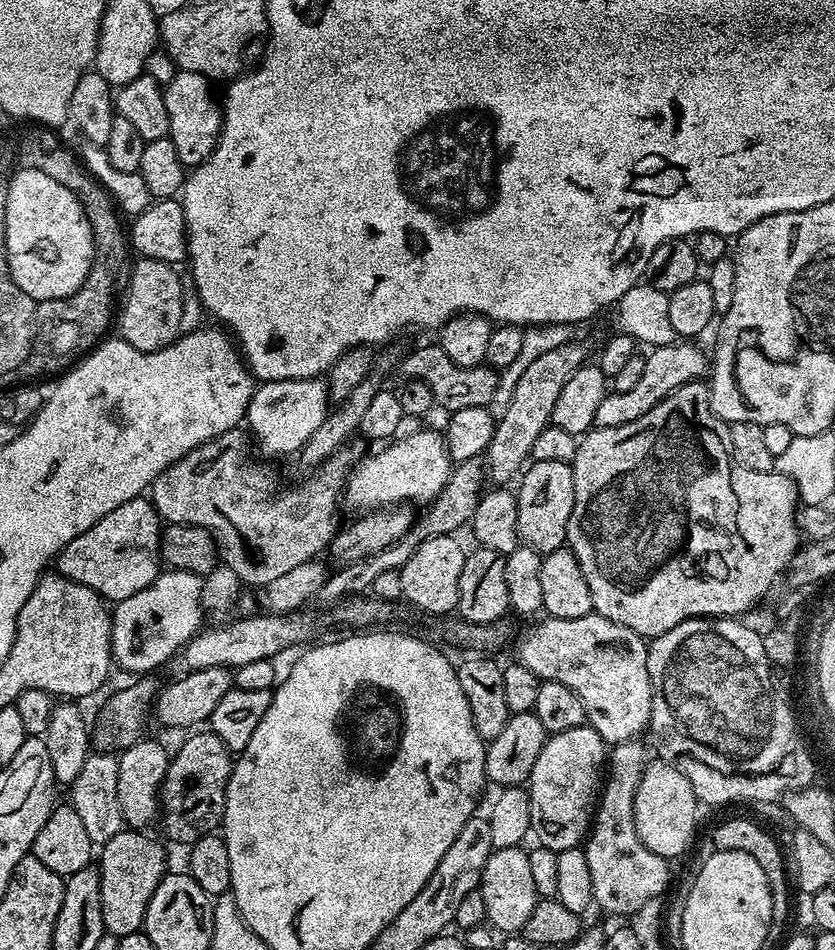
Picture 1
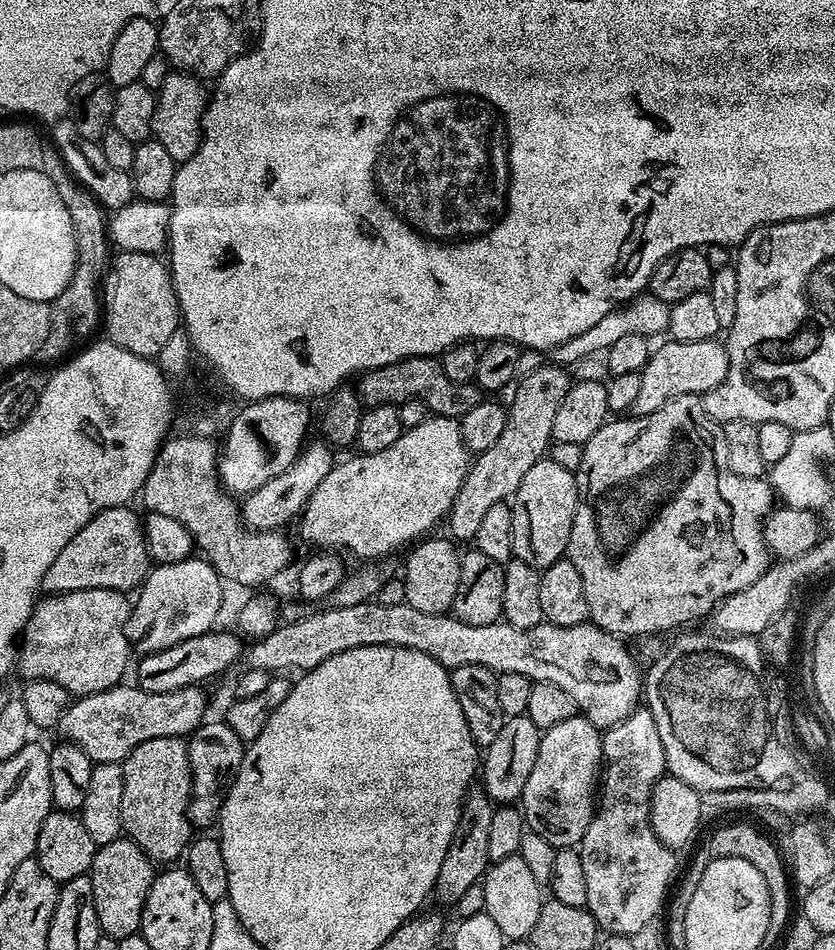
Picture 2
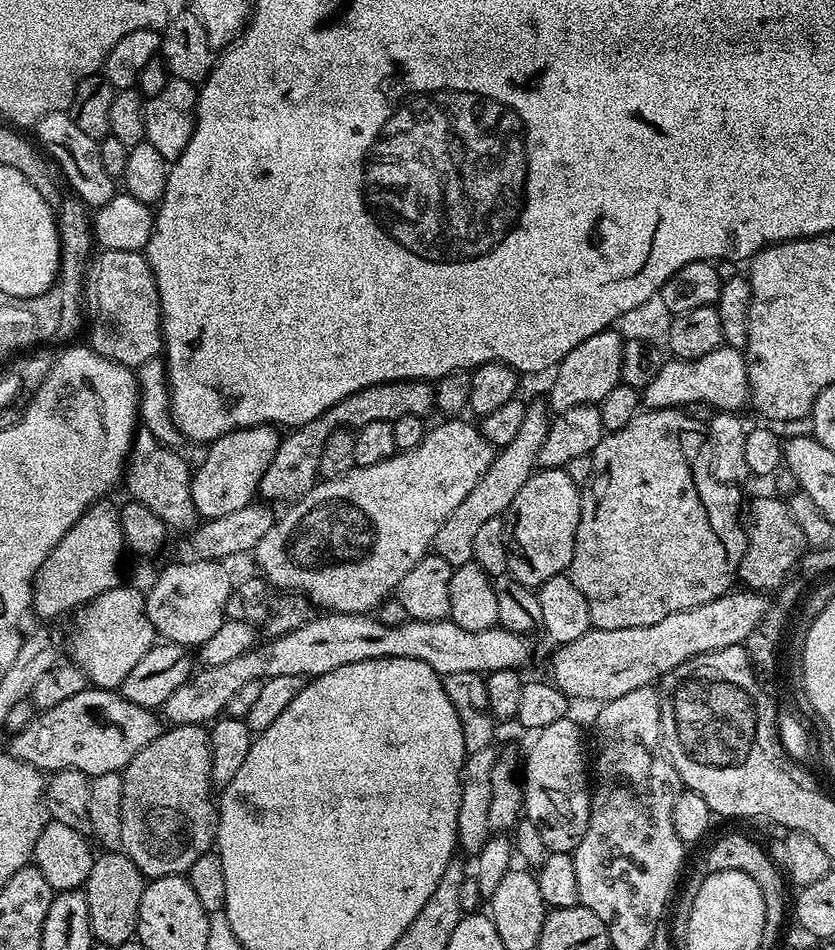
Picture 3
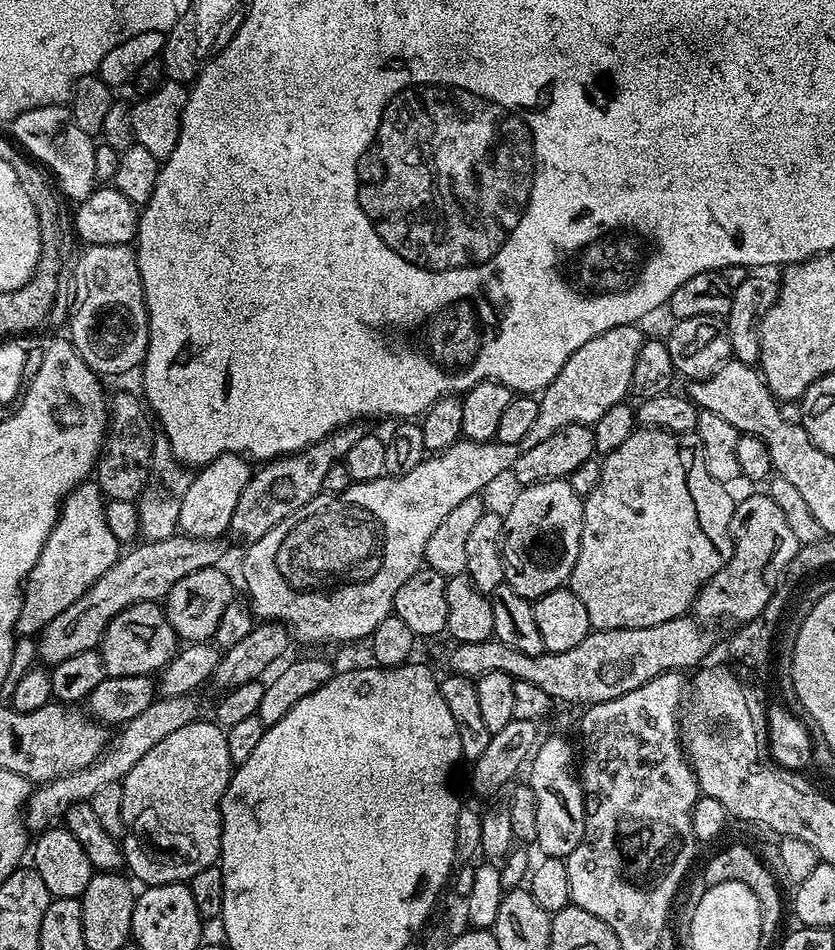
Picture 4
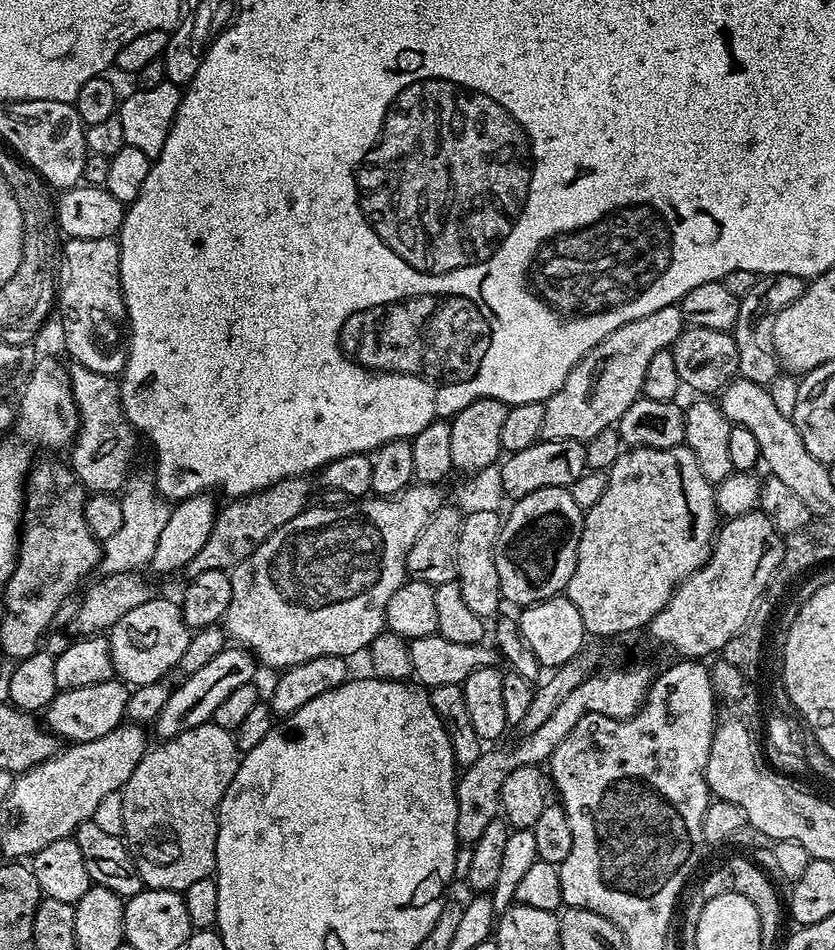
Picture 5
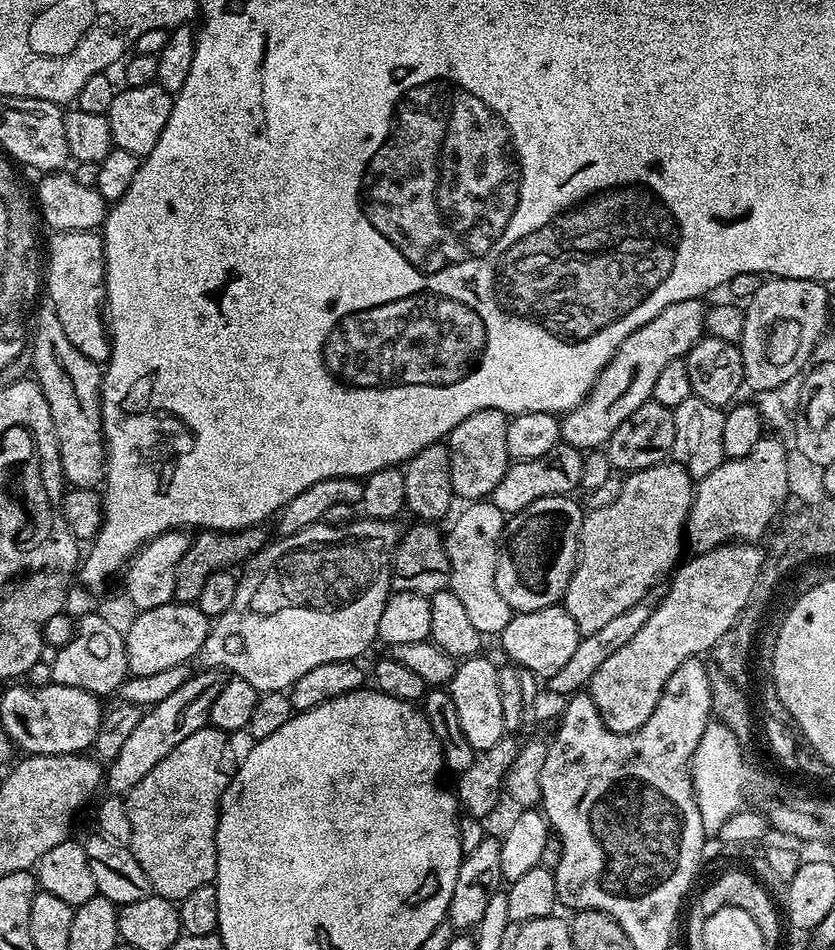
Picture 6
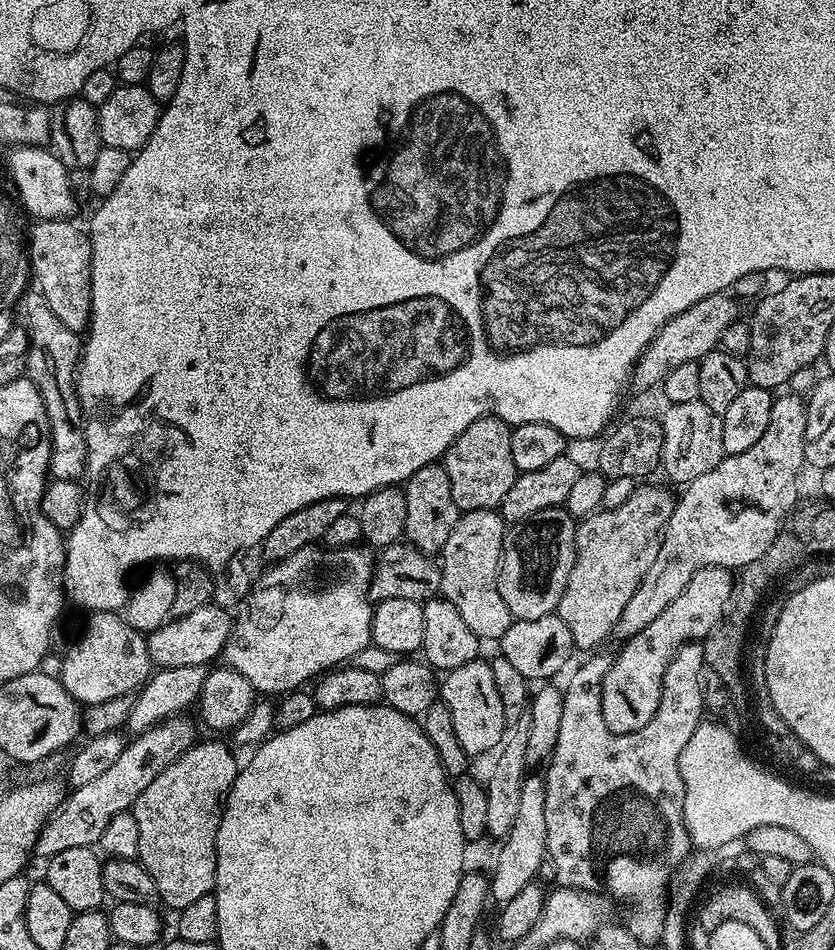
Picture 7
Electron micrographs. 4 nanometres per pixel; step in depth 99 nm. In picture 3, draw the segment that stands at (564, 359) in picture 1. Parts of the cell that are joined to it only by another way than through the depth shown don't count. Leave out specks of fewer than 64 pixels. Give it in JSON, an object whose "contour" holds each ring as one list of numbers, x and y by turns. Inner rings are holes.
{"contour":[[529,403,525,407,522,430,518,430,514,442,497,451,495,460,486,470,486,474,480,476,474,490,470,490,470,494,466,494,466,498,458,502,458,510,454,510,454,514,450,514,446,522,438,526,438,534,432,540,432,548,435,555,441,556,453,568,473,563,472,543,479,528,489,518,503,517,512,507,514,494,518,494,518,490,522,490,522,486,526,486,533,472,537,471,538,450,542,450,542,442,546,442,550,423,549,409,543,403,540,404]]}

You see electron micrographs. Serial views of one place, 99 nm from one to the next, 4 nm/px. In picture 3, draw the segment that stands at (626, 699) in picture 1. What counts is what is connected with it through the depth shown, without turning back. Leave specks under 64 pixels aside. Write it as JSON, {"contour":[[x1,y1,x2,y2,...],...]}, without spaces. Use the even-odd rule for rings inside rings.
{"contour":[[330,612,316,614,306,626,290,630,290,634,278,636,253,647,252,651,233,658,218,666,201,667,189,676,162,705,162,716,169,725,199,724,212,722,224,712,226,702,246,682,278,678,286,674,311,678,330,674,338,666,350,666,350,662,366,662,393,656,414,658,426,662,440,677,459,674,466,670,487,674,494,670,523,669,528,660,529,641,499,626,490,630,462,630,451,618,446,620,405,620,398,626,384,624,372,614,342,614]]}

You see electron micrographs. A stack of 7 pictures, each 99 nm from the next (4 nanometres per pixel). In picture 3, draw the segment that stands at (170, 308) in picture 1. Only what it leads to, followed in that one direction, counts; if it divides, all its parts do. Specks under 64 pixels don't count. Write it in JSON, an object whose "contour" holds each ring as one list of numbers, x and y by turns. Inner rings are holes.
{"contour":[[109,248,95,257,95,264,96,273,93,276,91,273,90,287,86,292,87,347,102,358,136,370,144,362,159,357,164,347,160,299,152,267,143,251]]}

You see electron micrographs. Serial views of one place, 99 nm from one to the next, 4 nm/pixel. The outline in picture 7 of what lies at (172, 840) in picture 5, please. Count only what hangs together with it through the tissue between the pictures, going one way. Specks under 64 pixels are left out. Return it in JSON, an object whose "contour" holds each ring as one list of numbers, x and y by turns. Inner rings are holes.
{"contour":[[223,739,204,740,185,752,131,806,134,822,138,822,139,861,154,878,156,895,179,910,190,902,209,895,216,887,216,839,222,805,236,780,236,756,223,744]]}

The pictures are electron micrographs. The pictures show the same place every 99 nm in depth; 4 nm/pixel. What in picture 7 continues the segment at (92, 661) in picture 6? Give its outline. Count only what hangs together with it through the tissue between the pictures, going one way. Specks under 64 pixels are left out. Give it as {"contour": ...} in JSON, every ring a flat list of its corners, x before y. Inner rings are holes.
{"contour":[[93,612,87,617,87,619,88,621,85,622,84,629,80,632,80,637,69,646,68,653,63,653,60,667,58,669,60,685,64,687,67,692,75,698,75,700,84,706,100,702,109,702,110,699,122,698,123,696,131,697,133,693,143,688,144,684,148,681,149,676,151,676,154,671,154,665,150,658,150,654,148,653,148,642,145,633,134,630,124,621,123,615,117,614,116,612]]}

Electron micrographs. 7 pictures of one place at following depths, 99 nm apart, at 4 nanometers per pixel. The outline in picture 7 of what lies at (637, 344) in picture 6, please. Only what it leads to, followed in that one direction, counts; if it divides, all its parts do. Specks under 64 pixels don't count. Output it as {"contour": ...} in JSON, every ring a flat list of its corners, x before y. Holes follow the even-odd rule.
{"contour":[[719,292,694,302,690,310,682,310,682,314,670,318,670,322,660,327,656,337,648,343,648,349,636,361,632,370,631,387,652,388,655,384,657,387,664,376,674,370,674,366,679,366,681,362,701,360,706,354,717,351,722,334,726,334,726,326,730,326,738,318,736,305,737,301,731,295]]}

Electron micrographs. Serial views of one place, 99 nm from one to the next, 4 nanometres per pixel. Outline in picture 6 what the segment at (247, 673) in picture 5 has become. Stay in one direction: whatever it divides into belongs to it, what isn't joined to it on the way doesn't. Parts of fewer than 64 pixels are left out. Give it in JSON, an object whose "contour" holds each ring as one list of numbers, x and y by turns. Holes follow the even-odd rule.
{"contour":[[219,669,199,671,170,697,149,707,141,715,138,726,134,726,130,738,126,738,122,750,118,750,107,767,107,791,112,794,128,793,138,786,138,782,142,782,142,778,146,778,146,774,150,774,150,770,154,770,154,766,158,766,158,762,162,762,162,758,166,758,166,754,170,754,170,750,174,750,174,746,178,746,178,742,190,738,194,730,205,727,209,723,208,711,210,706,214,706,214,698,218,698,223,681,224,676]]}

